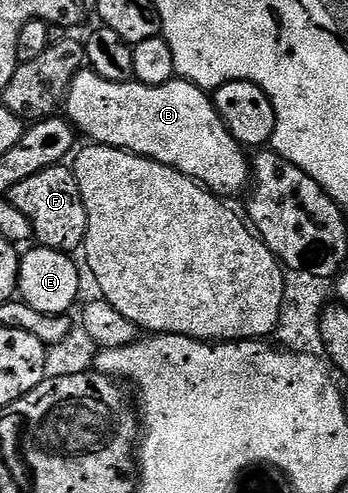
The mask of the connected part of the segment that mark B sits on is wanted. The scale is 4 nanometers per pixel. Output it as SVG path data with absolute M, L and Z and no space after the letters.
M83 68L66 93L64 117L81 137L83 134L91 143L126 150L129 154L138 154L141 158L164 164L188 176L198 185L205 186L210 193L217 194L223 200L230 200L233 194L240 193L242 189L243 193L251 181L252 162L247 151L235 140L232 132L228 132L224 120L220 120L213 97L191 82L171 80L159 86L145 86L137 80L113 82L104 80L104 76L96 76L94 70Z

